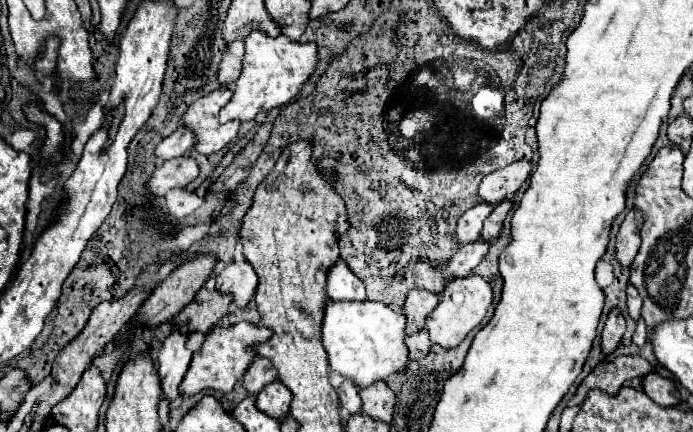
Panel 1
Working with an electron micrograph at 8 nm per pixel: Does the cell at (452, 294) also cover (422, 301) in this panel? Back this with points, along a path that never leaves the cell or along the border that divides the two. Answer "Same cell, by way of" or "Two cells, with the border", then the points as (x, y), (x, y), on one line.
Two cells, with the border (425, 329), (426, 318), (428, 317), (428, 314), (430, 314), (430, 312), (432, 312), (432, 310), (434, 310), (434, 308), (438, 305), (439, 295)

